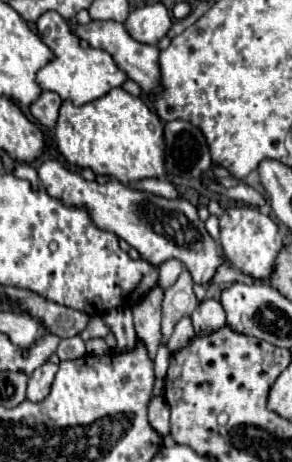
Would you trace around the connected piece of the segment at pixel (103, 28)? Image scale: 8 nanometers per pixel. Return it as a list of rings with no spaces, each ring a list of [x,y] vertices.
[[[90,22],[86,26],[78,26],[74,30],[74,34],[78,38],[84,38],[92,48],[102,48],[106,50],[116,66],[130,78],[134,80],[144,94],[160,94],[162,90],[162,82],[160,82],[160,64],[158,64],[158,54],[160,50],[156,46],[150,46],[150,44],[142,44],[142,42],[136,42],[124,28],[124,24],[120,22]]]

